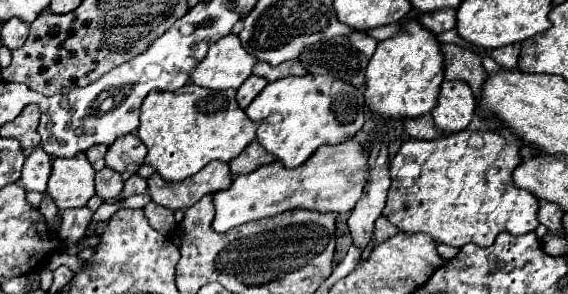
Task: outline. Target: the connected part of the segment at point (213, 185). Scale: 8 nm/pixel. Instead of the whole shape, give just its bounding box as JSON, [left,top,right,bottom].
[147,161,233,211]

